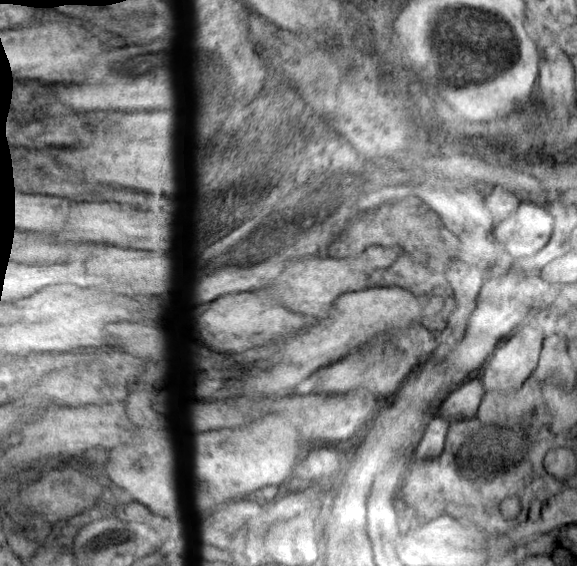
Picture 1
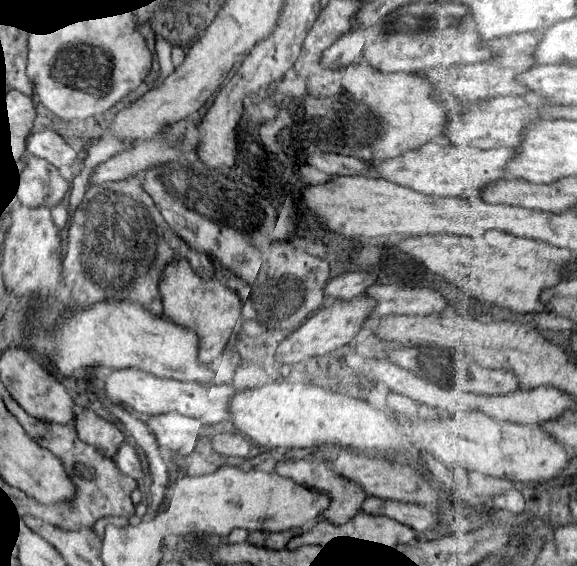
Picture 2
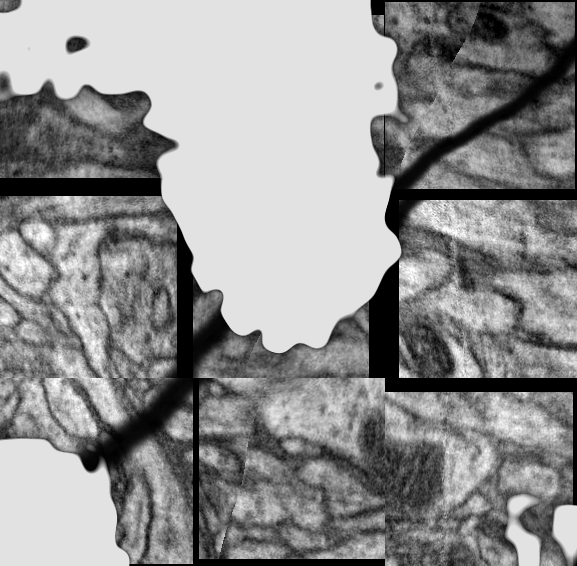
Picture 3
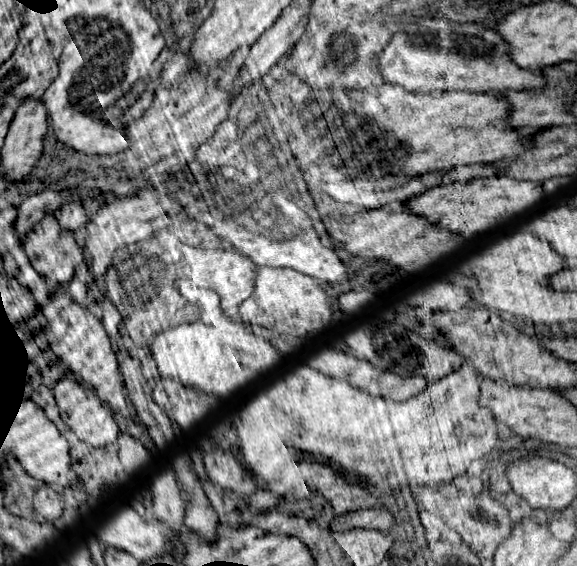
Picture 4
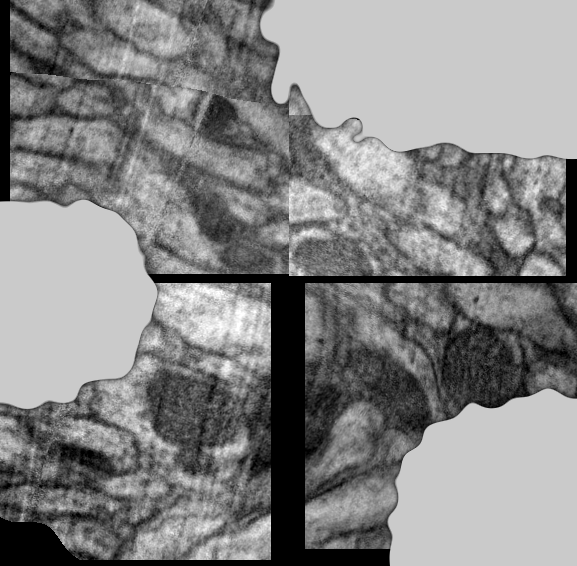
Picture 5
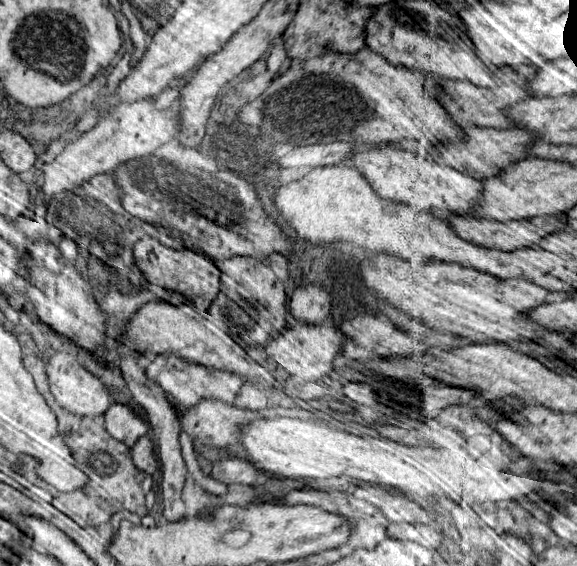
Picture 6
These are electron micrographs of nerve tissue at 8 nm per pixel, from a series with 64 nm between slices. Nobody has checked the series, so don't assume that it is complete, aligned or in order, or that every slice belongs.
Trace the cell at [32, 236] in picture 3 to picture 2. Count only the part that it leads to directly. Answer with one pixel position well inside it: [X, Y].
[48, 146]

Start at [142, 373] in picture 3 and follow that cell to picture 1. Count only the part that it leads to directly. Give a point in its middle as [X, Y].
[430, 307]

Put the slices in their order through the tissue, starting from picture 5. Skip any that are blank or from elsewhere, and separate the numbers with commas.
5, 2, 6, 4, 1, 3

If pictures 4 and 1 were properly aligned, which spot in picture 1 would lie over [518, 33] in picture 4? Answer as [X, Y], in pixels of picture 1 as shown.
[96, 49]

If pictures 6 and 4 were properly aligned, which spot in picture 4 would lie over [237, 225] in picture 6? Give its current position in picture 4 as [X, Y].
[271, 235]

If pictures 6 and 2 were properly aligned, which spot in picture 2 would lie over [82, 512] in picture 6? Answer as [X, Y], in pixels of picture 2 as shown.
[63, 519]

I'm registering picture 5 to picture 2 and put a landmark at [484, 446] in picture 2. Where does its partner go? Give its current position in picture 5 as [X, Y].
[169, 37]

